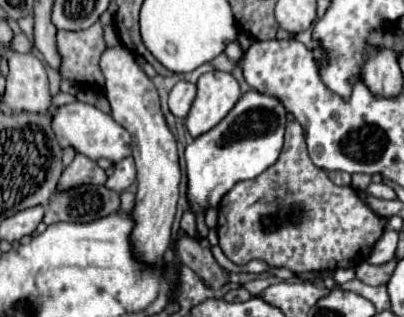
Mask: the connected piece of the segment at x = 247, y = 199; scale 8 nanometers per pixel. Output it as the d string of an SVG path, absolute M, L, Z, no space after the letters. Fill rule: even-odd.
M289 117L285 143L279 159L259 177L237 183L219 203L219 245L235 265L247 265L251 259L261 259L271 267L285 267L295 273L305 271L335 271L337 267L355 267L363 263L375 241L383 233L383 219L377 217L359 197L353 187L337 187L327 171L313 165L307 155L301 125Z

